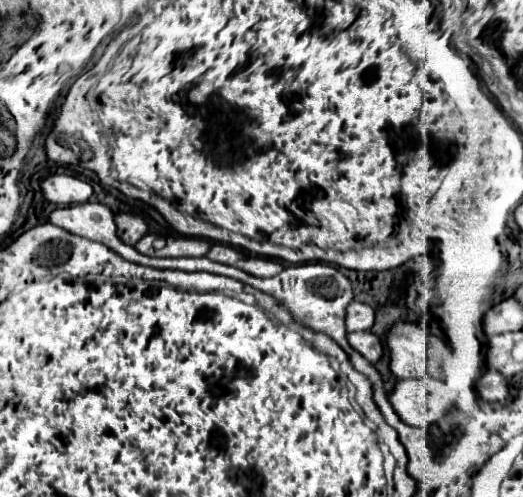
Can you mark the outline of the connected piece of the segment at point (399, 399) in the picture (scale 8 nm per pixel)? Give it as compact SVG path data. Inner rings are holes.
M395 379L388 401L406 425L426 429L428 425L440 421L456 401L456 393L452 393L440 379Z

